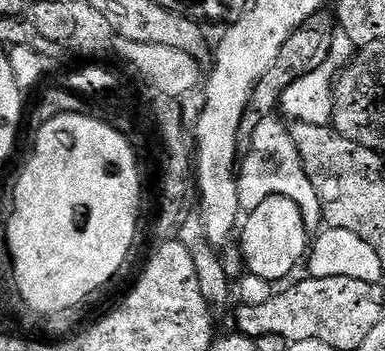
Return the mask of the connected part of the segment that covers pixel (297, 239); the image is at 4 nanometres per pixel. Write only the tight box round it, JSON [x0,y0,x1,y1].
[239,195,311,283]

